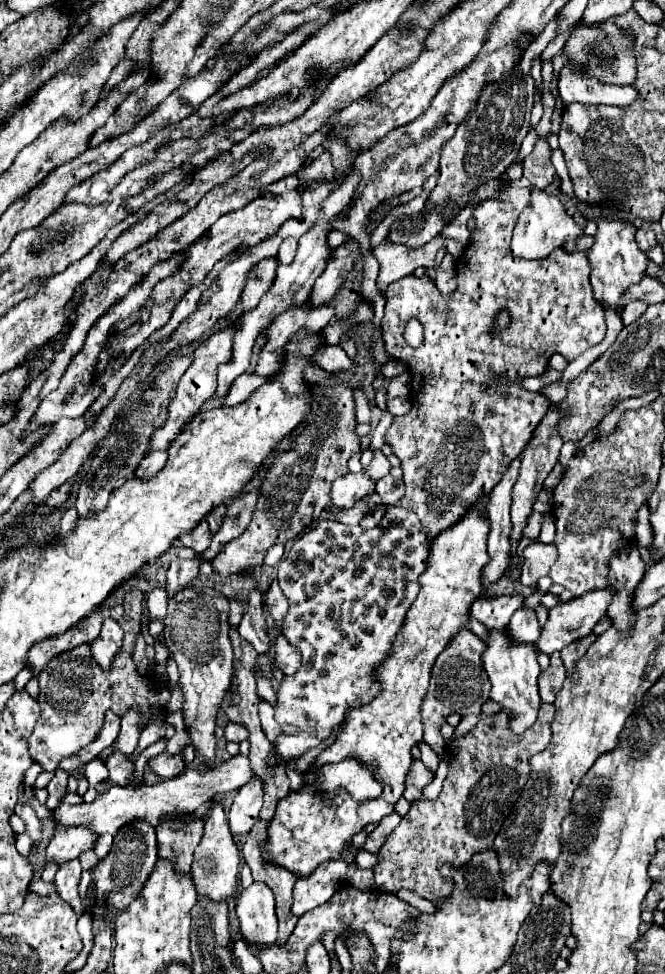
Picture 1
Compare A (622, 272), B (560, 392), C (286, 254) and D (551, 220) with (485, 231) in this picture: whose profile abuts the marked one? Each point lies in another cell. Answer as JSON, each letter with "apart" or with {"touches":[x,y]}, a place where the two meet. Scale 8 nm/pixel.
{"A":{"touches":[589,280]},"B":{"touches":[545,396]},"C":"apart","D":{"touches":[512,237]}}

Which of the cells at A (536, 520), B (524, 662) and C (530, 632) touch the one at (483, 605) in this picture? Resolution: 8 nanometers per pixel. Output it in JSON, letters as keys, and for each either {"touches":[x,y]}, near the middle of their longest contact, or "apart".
{"A":"apart","B":{"touches":[498,630]},"C":{"touches":[511,616]}}

